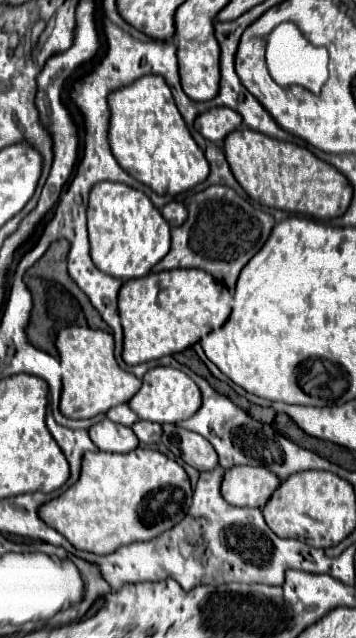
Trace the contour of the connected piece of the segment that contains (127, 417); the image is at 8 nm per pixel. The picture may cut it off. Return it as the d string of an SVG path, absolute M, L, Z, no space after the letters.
M118 405L118 407L112 407L112 409L108 411L108 419L114 421L114 423L132 427L132 425L138 421L138 415L136 415L128 405Z

